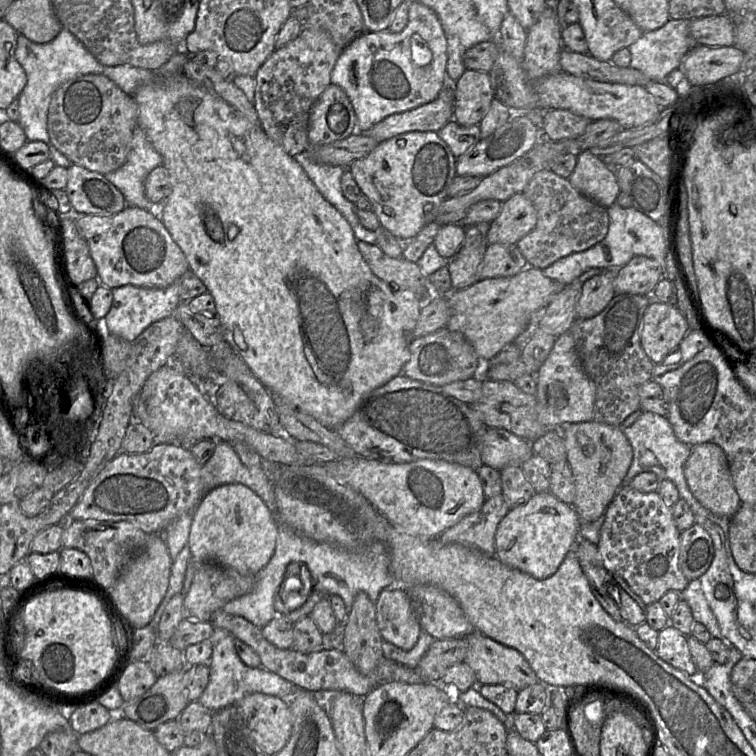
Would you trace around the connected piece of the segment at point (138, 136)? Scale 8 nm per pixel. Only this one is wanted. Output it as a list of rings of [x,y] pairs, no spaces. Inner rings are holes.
[[[137,125],[126,162],[104,176],[119,189],[128,206],[143,208],[158,215],[159,204],[152,203],[146,197],[144,183],[149,173],[162,165],[162,162],[162,156],[149,141],[144,130]]]

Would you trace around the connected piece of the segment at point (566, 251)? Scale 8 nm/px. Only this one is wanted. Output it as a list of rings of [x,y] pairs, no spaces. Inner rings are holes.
[[[552,169],[537,172],[523,193],[537,211],[536,226],[516,243],[528,266],[543,270],[571,253],[590,248],[606,236],[609,225],[607,208],[581,194],[568,178],[557,175]]]

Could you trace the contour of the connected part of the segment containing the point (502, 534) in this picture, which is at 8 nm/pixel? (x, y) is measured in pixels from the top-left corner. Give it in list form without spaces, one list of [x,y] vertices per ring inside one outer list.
[[[535,493],[526,503],[512,507],[498,524],[495,555],[504,564],[536,579],[552,576],[579,539],[580,519],[572,507],[552,493]]]

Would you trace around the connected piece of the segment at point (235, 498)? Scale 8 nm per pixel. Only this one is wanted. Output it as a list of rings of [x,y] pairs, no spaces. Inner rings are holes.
[[[224,484],[207,492],[196,506],[188,546],[196,562],[210,561],[242,575],[257,575],[276,547],[278,520],[263,500],[243,484]]]

